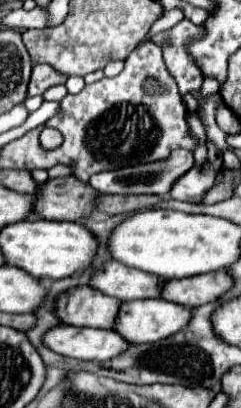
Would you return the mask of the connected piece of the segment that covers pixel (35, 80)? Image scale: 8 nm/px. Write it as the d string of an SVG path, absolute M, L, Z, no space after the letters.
M35 65L33 73L31 73L31 81L29 81L29 97L33 95L43 95L43 91L51 85L59 85L65 83L67 77L53 73L53 69L49 65Z

